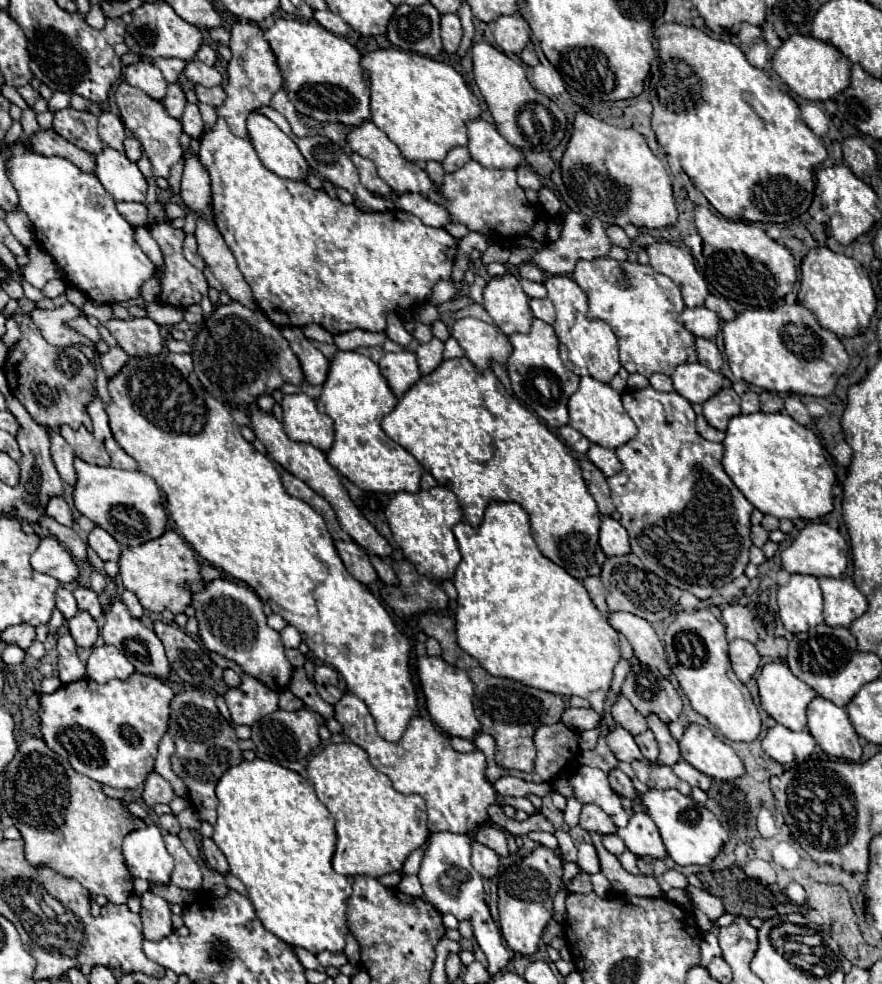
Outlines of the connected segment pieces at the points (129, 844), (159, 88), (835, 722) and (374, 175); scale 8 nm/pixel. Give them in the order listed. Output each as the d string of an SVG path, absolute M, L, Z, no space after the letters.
M150 824L132 830L122 844L126 866L134 878L144 878L150 884L170 882L174 860L166 850L160 828Z
M136 62L136 64L130 64L126 68L124 76L126 76L126 82L134 84L136 88L142 88L150 98L164 100L166 80L156 66L146 64L146 62Z
M816 696L808 704L808 732L832 758L858 762L862 756L860 740L848 720L846 710L822 696Z
M350 154L350 158L352 158L352 162L356 164L356 168L358 168L358 172L360 172L362 184L364 184L372 194L388 196L388 194L392 192L390 186L378 176L378 172L376 172L376 168L374 168L374 164L372 164L370 160L366 160L366 158L358 156L358 154Z

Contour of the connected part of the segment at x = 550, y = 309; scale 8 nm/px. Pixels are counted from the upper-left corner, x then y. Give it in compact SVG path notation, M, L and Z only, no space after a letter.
M548 298L544 300L530 300L530 308L532 308L532 314L548 324L554 322L554 306Z

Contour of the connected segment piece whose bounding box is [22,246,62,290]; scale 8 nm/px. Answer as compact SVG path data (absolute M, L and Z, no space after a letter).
M32 246L28 250L28 258L30 258L30 262L22 268L22 278L28 284L32 284L34 288L42 290L48 280L62 276L62 272L58 270L58 266L52 260L52 256L46 254L44 250L40 250L38 246Z

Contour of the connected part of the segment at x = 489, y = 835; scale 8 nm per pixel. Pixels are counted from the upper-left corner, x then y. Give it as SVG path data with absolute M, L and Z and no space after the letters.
M482 826L476 832L476 840L482 842L484 846L492 848L500 856L508 856L508 844L506 844L506 834L494 826Z

